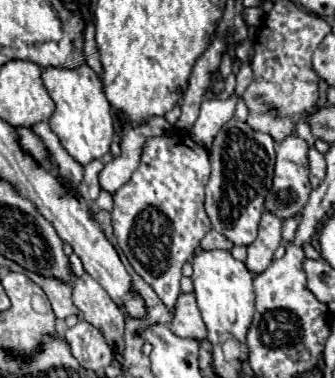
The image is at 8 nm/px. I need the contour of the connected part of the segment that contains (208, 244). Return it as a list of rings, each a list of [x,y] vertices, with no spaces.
[[[210,230],[202,242],[200,242],[200,250],[232,250],[234,244],[230,244],[230,240],[226,240],[220,232]]]

